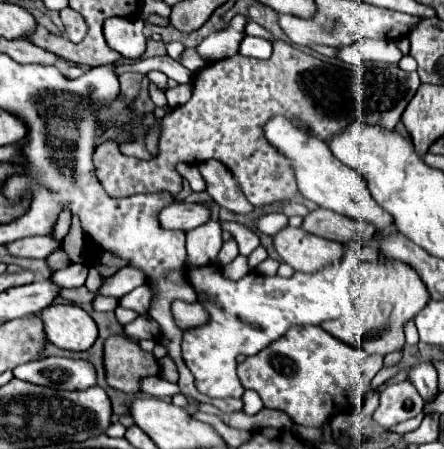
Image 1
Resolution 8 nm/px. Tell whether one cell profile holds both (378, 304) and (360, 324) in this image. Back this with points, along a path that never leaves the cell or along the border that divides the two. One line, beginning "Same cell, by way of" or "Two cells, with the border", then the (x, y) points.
Same cell, by way of (366, 311)

